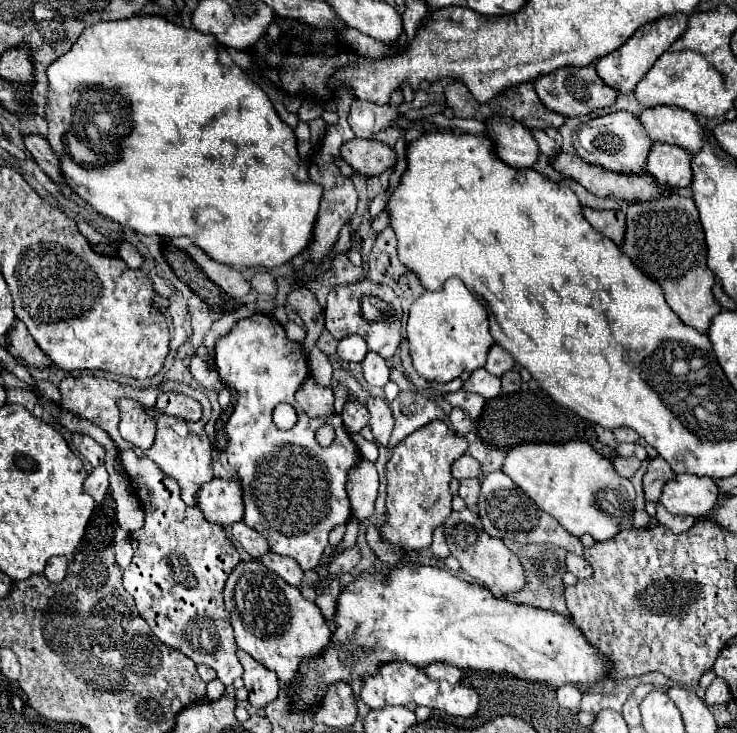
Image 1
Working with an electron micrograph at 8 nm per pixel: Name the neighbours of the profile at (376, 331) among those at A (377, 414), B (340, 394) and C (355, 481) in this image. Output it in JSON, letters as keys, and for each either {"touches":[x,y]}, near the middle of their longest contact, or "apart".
{"A":"apart","B":"apart","C":"apart"}

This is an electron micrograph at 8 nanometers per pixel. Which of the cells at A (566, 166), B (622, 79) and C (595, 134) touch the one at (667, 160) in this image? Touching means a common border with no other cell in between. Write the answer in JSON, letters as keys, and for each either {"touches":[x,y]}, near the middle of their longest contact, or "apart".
{"A":{"touches":[655,179]},"B":"apart","C":{"touches":[648,157]}}

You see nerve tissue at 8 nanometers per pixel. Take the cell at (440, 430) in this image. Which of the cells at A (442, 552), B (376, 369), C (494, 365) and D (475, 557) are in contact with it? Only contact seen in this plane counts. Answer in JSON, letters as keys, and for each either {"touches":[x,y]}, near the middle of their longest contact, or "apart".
{"A":{"touches":[432,535]},"B":"apart","C":"apart","D":{"touches":[446,519]}}

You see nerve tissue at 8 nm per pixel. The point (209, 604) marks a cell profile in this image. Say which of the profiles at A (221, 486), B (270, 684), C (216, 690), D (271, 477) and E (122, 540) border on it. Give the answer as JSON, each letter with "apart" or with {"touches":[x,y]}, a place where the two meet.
{"A":{"touches":[207,518]},"B":{"touches":[240,663]},"C":{"touches":[221,681]},"D":"apart","E":{"touches":[132,550]}}

